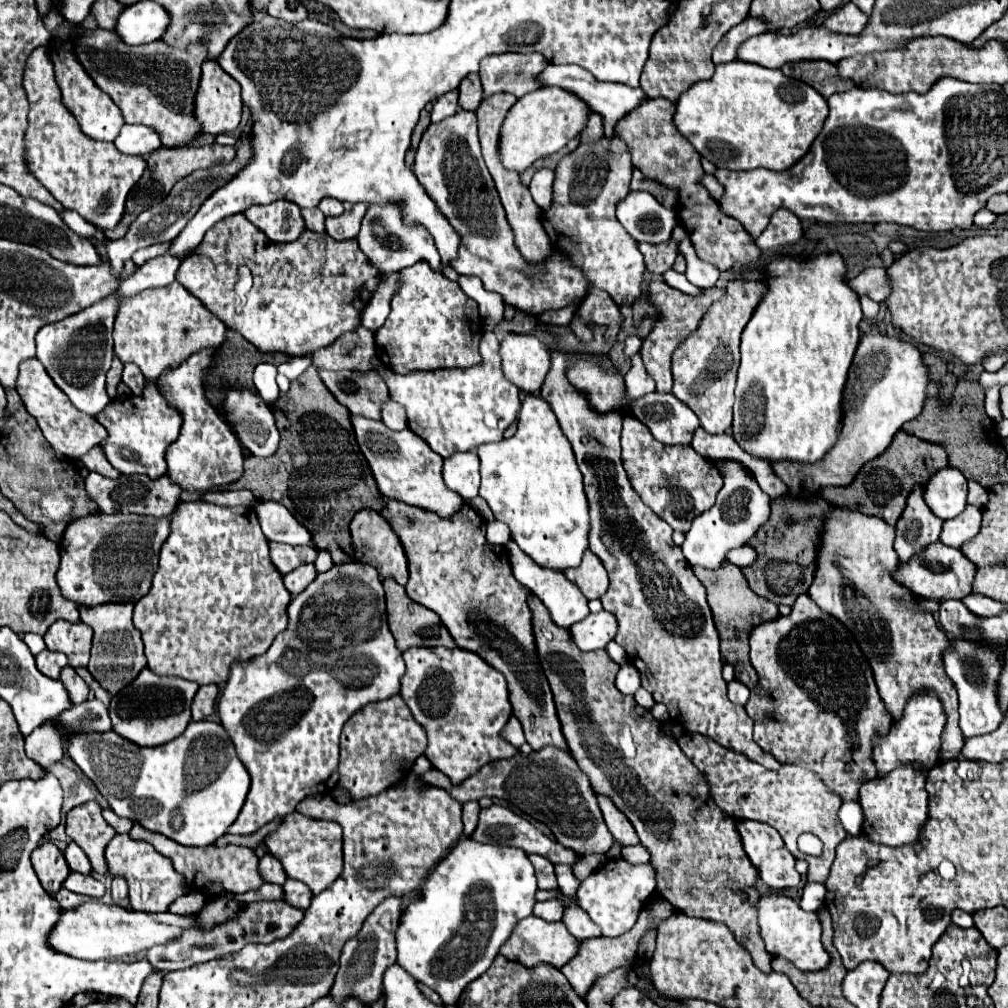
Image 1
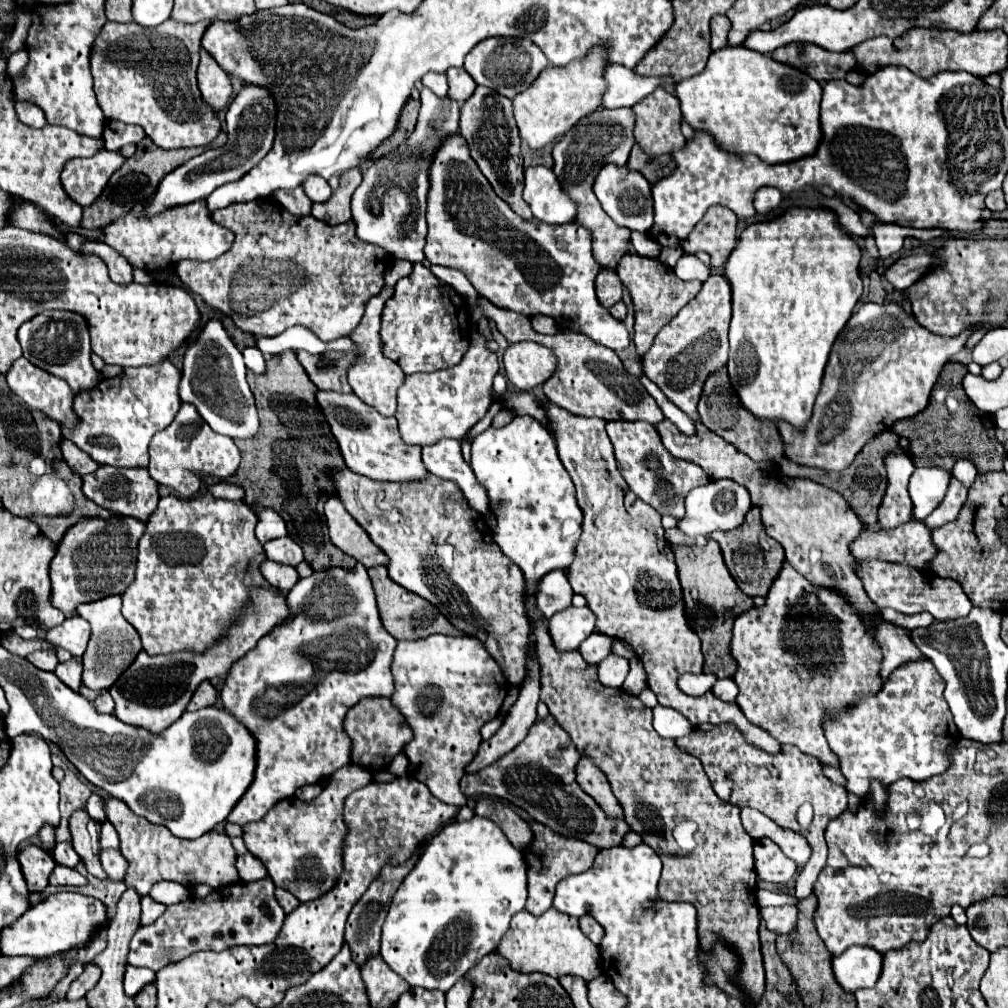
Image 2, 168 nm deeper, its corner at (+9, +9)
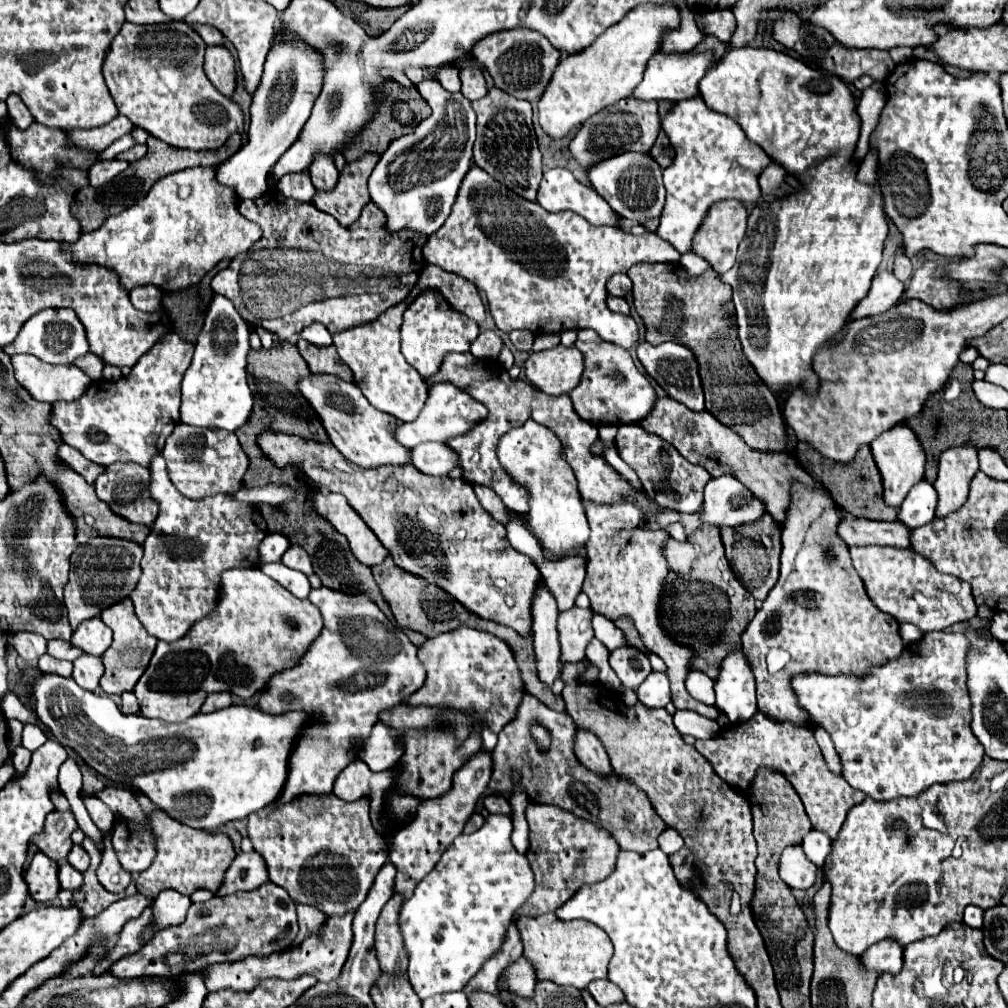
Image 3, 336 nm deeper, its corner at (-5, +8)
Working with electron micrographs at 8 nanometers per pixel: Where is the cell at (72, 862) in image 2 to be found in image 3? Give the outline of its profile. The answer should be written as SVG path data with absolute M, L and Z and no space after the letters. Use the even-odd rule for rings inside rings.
M74 845L72 851L68 853L68 863L70 863L74 869L78 869L80 873L84 873L84 871L88 869L90 857L88 857L88 853L86 853L80 845Z

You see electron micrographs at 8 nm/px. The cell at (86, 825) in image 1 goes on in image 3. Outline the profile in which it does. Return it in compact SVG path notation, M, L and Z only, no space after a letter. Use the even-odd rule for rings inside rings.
M104 833L104 853L102 853L102 863L98 867L98 879L100 883L110 891L110 893L122 893L132 881L132 875L122 869L112 845L110 845L110 835Z

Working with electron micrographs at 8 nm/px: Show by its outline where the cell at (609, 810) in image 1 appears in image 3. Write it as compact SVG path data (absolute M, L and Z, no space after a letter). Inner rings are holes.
M578 729L576 731L576 739L574 739L574 753L578 757L578 761L582 765L586 765L588 769L592 769L598 775L610 775L612 773L612 765L610 759L602 747L602 743L596 739L596 735Z

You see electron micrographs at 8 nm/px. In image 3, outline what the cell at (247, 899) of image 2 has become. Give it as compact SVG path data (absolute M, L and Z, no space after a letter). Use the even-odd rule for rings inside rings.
M264 883L254 891L238 891L228 897L212 897L208 903L192 903L188 917L178 927L168 927L158 931L150 943L146 943L134 955L128 955L108 969L110 975L118 979L134 979L134 977L174 977L188 971L202 971L212 963L234 963L236 959L246 957L264 957L278 951L284 951L296 937L296 903L290 895L276 887L274 883Z

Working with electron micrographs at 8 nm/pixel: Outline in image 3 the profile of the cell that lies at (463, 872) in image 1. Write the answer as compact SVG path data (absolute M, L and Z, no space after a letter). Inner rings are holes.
M488 815L482 829L454 839L434 871L402 905L400 929L410 959L408 977L420 999L462 991L482 963L500 949L510 921L532 895L532 869L528 859L514 849L510 835L508 815Z

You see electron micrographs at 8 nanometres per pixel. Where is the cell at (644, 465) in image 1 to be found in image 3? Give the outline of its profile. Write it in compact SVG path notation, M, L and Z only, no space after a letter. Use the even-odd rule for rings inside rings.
M624 425L618 429L616 449L618 449L620 459L636 471L646 495L652 501L660 503L662 507L676 509L680 513L698 513L700 511L702 489L710 479L710 473L704 467L688 463L670 443L666 443L664 439L658 439L656 435L646 433L638 425Z

